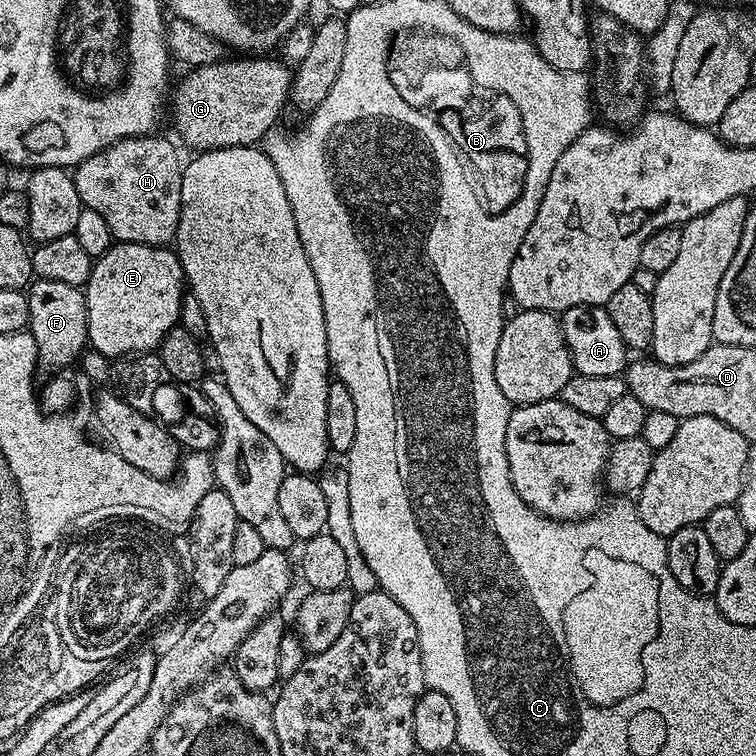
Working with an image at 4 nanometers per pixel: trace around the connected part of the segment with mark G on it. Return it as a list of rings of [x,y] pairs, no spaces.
[[[221,58],[216,64],[204,64],[200,68],[185,71],[180,81],[175,81],[170,92],[170,116],[176,132],[200,152],[209,152],[215,148],[233,148],[234,146],[256,146],[277,127],[276,119],[280,116],[284,104],[289,103],[292,90],[293,69],[283,59],[268,58]]]

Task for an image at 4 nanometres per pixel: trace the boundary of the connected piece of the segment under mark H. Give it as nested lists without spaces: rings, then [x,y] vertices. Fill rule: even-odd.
[[[160,135],[131,136],[129,140],[122,140],[111,148],[103,148],[89,160],[83,160],[76,165],[74,169],[75,182],[80,189],[83,207],[98,210],[98,214],[102,214],[106,226],[110,226],[113,241],[157,246],[168,246],[175,241],[182,198],[182,159],[180,160],[179,154],[176,153],[175,146]],[[116,156],[120,159],[120,168],[116,168]]]

